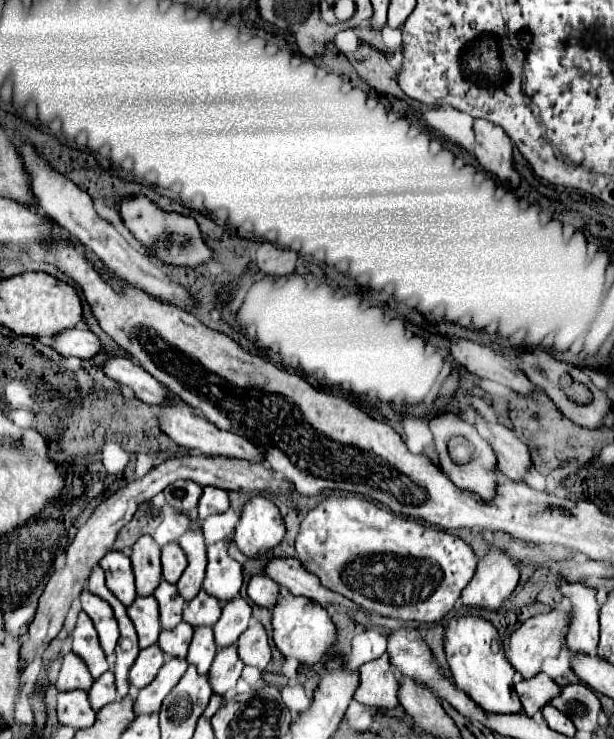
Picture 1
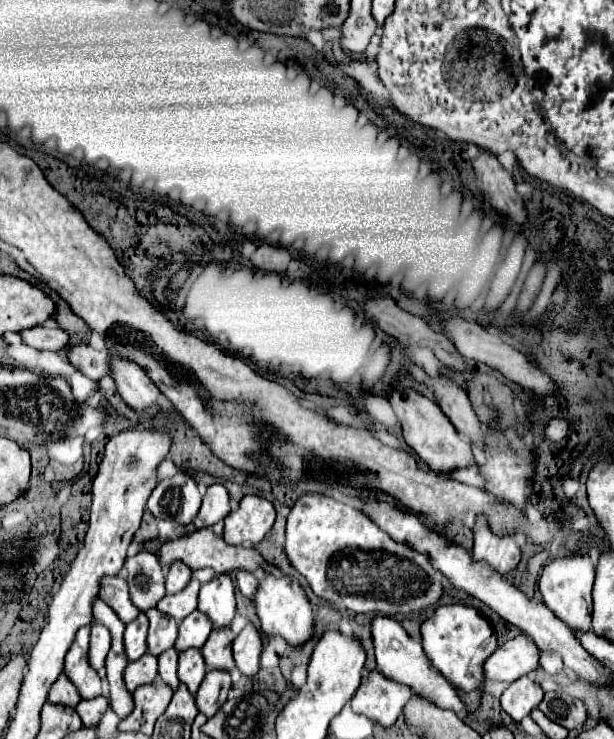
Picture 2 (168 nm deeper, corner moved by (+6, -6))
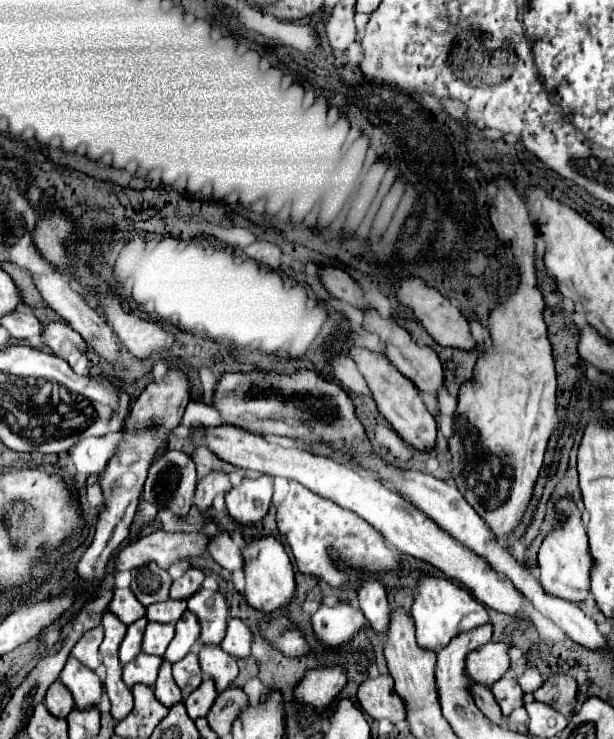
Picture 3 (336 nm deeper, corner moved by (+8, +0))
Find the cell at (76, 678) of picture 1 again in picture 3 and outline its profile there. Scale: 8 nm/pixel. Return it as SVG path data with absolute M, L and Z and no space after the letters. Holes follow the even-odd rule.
M60 680L48 688L44 704L46 704L48 712L56 718L66 718L74 710L72 694L64 688L64 684L60 684Z

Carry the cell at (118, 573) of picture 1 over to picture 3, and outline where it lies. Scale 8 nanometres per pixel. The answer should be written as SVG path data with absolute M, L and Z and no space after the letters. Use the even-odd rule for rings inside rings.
M116 588L108 610L114 612L124 624L132 624L146 614L146 608L136 600L136 596L130 588L124 588L124 590Z

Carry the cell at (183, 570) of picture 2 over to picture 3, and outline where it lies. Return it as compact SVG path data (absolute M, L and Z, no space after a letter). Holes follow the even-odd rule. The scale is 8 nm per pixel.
M188 568L182 578L174 580L174 584L170 588L170 598L172 600L188 600L202 588L202 582L204 582L204 572L196 570L196 568Z

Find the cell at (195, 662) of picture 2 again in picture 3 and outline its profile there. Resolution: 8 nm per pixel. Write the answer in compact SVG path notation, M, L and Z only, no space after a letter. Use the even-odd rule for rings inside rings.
M194 652L186 654L180 662L172 664L172 676L184 696L194 692L202 682L202 672L198 664L198 656Z

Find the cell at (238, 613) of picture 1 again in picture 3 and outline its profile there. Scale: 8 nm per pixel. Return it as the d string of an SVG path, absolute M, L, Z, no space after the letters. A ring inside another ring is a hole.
M200 646L200 668L206 678L214 680L218 692L228 688L232 680L238 676L236 658L228 656L220 646Z

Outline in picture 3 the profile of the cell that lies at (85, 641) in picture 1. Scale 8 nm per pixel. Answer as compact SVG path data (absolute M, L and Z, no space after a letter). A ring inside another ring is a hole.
M72 658L66 662L60 674L60 682L70 690L78 710L94 708L100 702L102 682L90 668L84 668L78 660Z

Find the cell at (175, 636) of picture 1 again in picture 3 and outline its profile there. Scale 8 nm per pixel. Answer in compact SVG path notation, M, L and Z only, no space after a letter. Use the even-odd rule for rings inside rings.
M164 660L162 668L160 668L160 674L158 674L158 680L156 680L156 686L154 686L154 694L156 698L166 706L166 708L172 708L172 704L178 704L182 702L182 692L180 688L176 686L174 678L172 678L172 670L170 670L170 662Z

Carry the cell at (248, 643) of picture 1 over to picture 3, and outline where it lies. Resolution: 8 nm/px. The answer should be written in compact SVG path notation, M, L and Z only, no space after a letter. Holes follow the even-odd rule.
M230 618L226 628L226 638L222 640L222 650L234 658L248 658L252 644L252 632L240 618Z

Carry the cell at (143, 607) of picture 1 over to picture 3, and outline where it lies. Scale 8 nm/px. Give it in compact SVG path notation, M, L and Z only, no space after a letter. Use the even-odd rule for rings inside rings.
M140 618L128 626L128 632L120 644L120 662L122 664L128 664L142 652L142 636L144 636L146 624L148 624L148 620Z

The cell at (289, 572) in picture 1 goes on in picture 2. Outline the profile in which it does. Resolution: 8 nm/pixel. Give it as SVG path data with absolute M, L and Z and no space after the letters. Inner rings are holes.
M202 528L202 530L194 530L174 542L166 542L160 546L158 550L158 558L166 564L172 564L174 560L182 560L186 566L190 566L192 570L198 570L198 568L214 568L216 574L220 572L238 572L238 570L246 570L246 572L254 572L258 568L266 568L268 572L276 572L276 566L268 564L264 560L264 556L256 550L256 548L244 548L244 546L228 546L222 538L214 536L210 528Z

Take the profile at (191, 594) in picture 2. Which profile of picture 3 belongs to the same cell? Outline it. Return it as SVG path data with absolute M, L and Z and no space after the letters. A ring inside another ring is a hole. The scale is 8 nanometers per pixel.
M166 600L158 602L146 608L146 618L150 622L160 622L160 624L174 624L186 610L186 602L178 600Z

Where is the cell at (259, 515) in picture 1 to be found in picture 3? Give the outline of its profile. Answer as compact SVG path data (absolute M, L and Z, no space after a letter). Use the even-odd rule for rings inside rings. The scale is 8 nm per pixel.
M262 474L258 478L242 478L242 484L226 494L226 508L230 516L242 524L254 524L262 520L272 500L272 476Z

